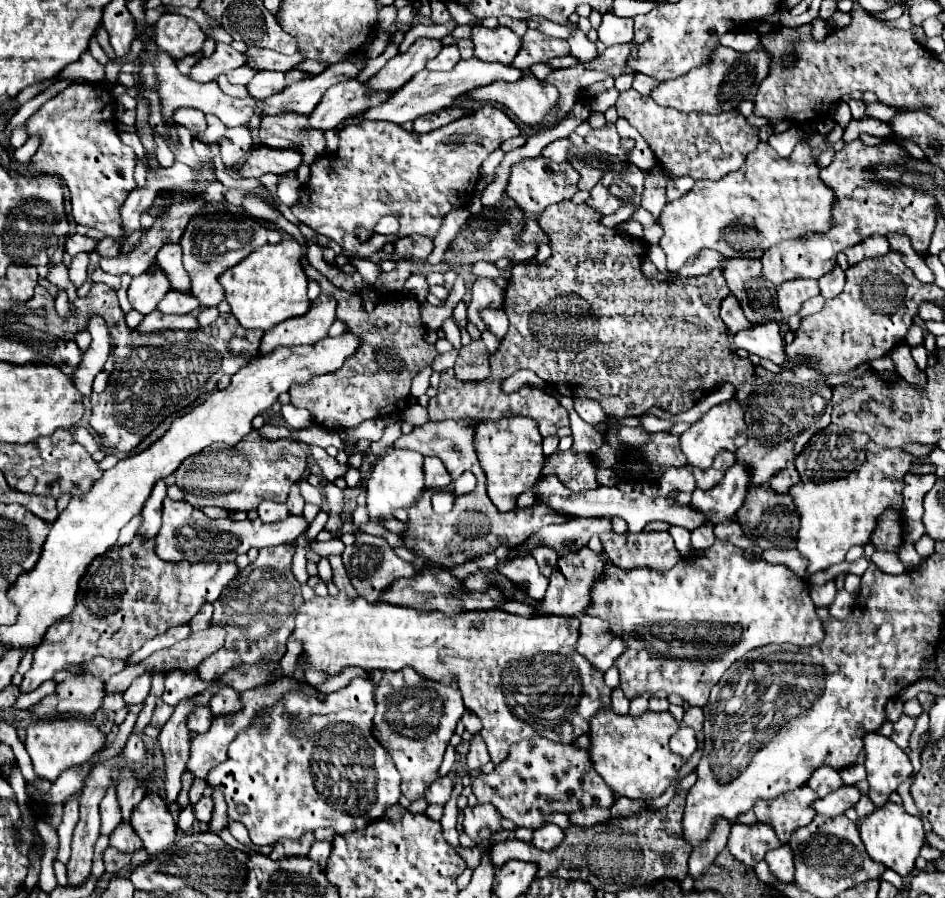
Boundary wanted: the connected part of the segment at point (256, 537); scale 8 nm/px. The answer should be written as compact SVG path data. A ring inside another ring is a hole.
M164 500L162 510L162 528L156 536L156 554L162 560L172 562L218 562L218 560L234 560L238 554L246 554L250 548L272 548L280 546L284 542L296 540L304 530L308 528L308 522L304 516L288 516L282 522L264 524L260 518L256 520L244 520L236 522L230 518L224 520L212 520L202 510L190 506L184 500Z

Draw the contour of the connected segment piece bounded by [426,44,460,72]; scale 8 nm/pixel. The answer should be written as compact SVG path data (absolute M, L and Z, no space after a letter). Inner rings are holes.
M450 44L450 46L444 46L440 50L440 54L426 64L426 68L428 70L444 70L446 72L446 70L452 70L458 60L460 60L458 48L456 48L456 44Z

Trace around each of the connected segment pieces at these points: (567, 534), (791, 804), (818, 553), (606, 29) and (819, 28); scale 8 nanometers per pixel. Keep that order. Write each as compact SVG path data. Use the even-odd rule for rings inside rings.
M566 518L562 524L550 524L544 526L538 534L534 534L530 540L526 540L522 546L512 548L506 558L500 558L498 564L504 566L516 558L530 556L534 548L552 548L558 556L566 556L570 552L578 552L588 544L588 540L598 534L614 534L612 520L610 518Z
M800 786L798 790L782 794L782 798L774 798L774 802L758 802L754 814L758 822L772 826L780 842L786 844L798 826L814 818L814 810L810 810L814 800L818 800L818 794L814 794L810 786Z
M870 442L866 446L866 462L854 474L840 478L838 482L820 482L820 484L800 482L790 488L790 496L794 500L800 518L796 550L808 560L806 580L818 570L844 562L850 546L854 544L864 546L882 510L886 508L900 510L904 474L910 472L912 460L914 456L906 454L900 448L882 448Z
M604 14L602 24L598 26L598 40L604 46L618 46L618 44L628 44L634 38L632 30L634 22L632 18L618 18L614 14Z
M814 20L812 22L812 36L816 40L824 40L830 32L832 32L832 26L828 22L824 22L824 20Z

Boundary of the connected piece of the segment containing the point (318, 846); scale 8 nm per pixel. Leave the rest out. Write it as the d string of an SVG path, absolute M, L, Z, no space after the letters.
M314 842L314 846L310 848L310 854L308 858L316 864L320 864L320 868L326 868L326 860L328 860L328 854L330 854L330 848L332 844L330 842Z

